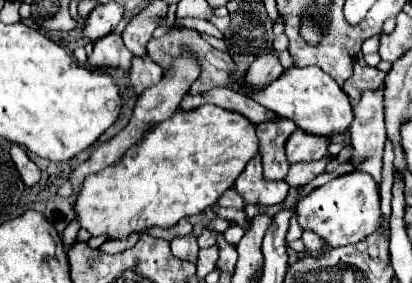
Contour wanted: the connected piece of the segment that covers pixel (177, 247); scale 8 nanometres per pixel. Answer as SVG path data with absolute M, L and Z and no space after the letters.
M189 233L187 237L177 237L171 241L171 251L177 259L185 259L185 261L193 261L197 263L199 247L197 238L193 233Z

